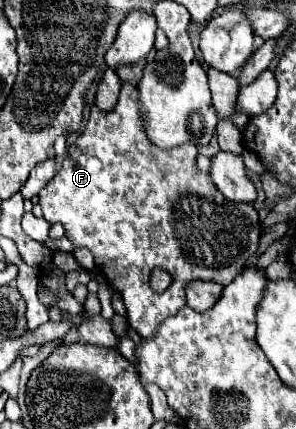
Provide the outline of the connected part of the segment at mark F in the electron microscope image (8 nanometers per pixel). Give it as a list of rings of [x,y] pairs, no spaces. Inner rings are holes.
[[[122,83],[122,91],[118,97],[118,105],[104,113],[100,111],[96,105],[90,109],[90,117],[86,123],[86,129],[80,133],[80,137],[74,141],[74,145],[68,149],[66,159],[62,161],[62,167],[58,169],[56,177],[38,193],[40,199],[40,207],[44,211],[44,219],[50,223],[62,223],[66,229],[66,237],[74,243],[74,247],[86,247],[92,251],[94,259],[96,259],[96,267],[104,271],[104,275],[108,277],[108,283],[112,285],[112,289],[116,293],[122,295],[126,311],[128,311],[128,323],[132,323],[132,329],[140,335],[140,337],[154,337],[154,329],[158,329],[158,325],[162,325],[162,321],[166,321],[166,317],[172,317],[178,309],[184,307],[184,297],[186,297],[186,285],[194,279],[202,279],[202,281],[214,281],[220,285],[228,285],[246,265],[246,257],[252,257],[258,249],[258,237],[260,237],[260,221],[258,221],[258,213],[254,209],[252,203],[230,203],[222,197],[222,193],[218,193],[218,189],[214,187],[212,179],[208,173],[200,173],[196,169],[196,155],[198,155],[198,147],[194,143],[184,143],[178,145],[174,149],[158,149],[148,137],[146,137],[146,129],[142,129],[142,107],[138,105],[138,89],[130,83]],[[162,267],[172,275],[172,285],[164,291],[164,293],[156,293],[152,291],[148,279],[152,269]]]

